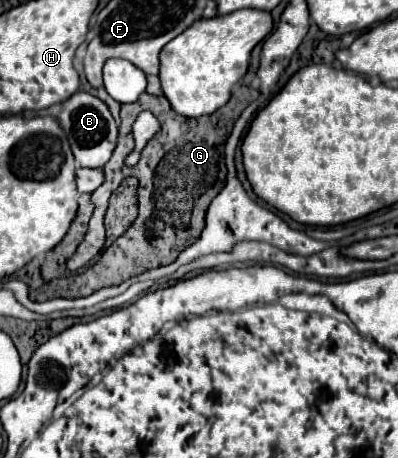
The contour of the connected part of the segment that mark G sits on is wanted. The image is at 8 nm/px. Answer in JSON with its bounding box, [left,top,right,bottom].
[30,84,260,300]

